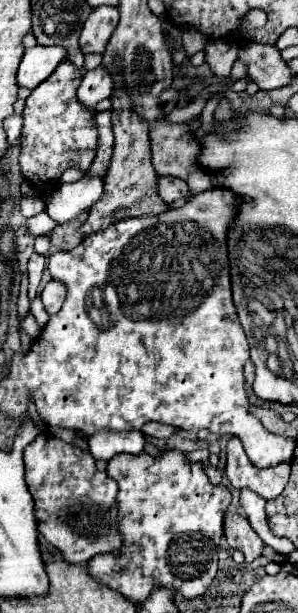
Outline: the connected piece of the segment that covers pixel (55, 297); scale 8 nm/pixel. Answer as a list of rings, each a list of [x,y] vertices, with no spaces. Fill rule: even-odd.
[[[50,281],[50,283],[44,285],[40,297],[42,297],[42,303],[44,303],[46,313],[48,315],[54,315],[62,307],[62,301],[66,297],[66,289],[58,281]]]

